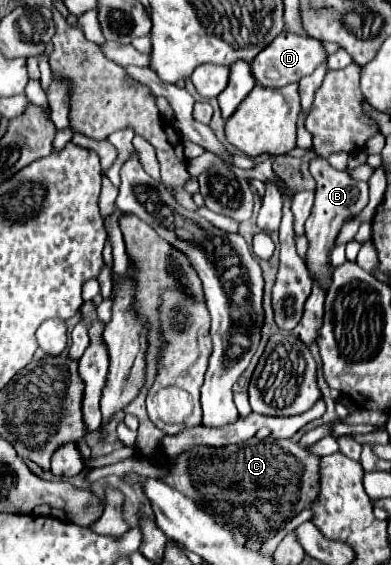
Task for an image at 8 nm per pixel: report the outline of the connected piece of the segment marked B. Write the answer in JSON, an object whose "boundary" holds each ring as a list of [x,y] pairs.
{"boundary":[[[358,151],[358,153],[350,155],[348,157],[348,167],[344,171],[332,169],[326,159],[310,161],[310,173],[316,179],[316,201],[314,201],[310,217],[306,219],[306,235],[308,235],[308,241],[310,241],[306,263],[318,275],[318,279],[324,287],[328,287],[328,283],[330,283],[330,271],[326,271],[328,249],[332,247],[332,243],[334,243],[336,235],[340,233],[340,227],[346,223],[346,219],[350,215],[360,213],[368,203],[368,183],[356,181],[350,175],[350,171],[356,169],[358,165],[362,165],[362,163],[366,163],[366,153],[364,151]]]}

